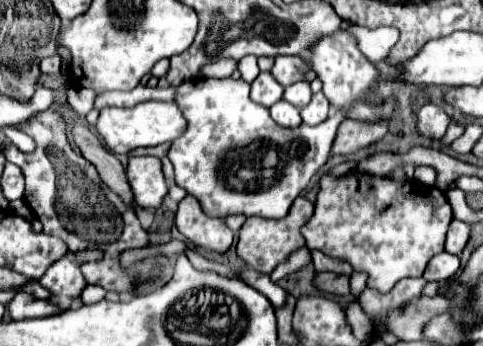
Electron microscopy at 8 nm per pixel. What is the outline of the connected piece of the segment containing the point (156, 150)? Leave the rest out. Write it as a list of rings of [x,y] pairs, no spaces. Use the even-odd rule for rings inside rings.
[[[161,143],[161,145],[155,145],[155,147],[141,147],[141,149],[135,149],[133,153],[129,155],[155,155],[155,157],[165,157],[167,151],[169,151],[171,143]]]

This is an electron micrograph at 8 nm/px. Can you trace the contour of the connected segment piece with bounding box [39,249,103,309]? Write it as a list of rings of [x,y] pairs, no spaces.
[[[83,249],[83,253],[65,253],[59,261],[55,261],[47,273],[39,279],[39,283],[53,293],[51,301],[59,303],[63,309],[69,309],[73,297],[81,295],[85,289],[85,279],[79,269],[79,261],[97,261],[103,257],[101,249]]]

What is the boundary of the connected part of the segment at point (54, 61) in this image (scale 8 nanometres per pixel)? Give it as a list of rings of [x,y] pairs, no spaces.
[[[53,55],[41,61],[41,71],[47,75],[59,75],[61,73],[61,57]]]

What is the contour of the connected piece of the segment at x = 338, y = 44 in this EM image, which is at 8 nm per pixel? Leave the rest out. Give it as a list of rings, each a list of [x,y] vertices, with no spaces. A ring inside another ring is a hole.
[[[335,33],[333,37],[325,37],[321,43],[317,43],[313,49],[311,67],[317,71],[317,77],[323,81],[323,93],[335,107],[353,107],[349,117],[361,119],[361,121],[377,121],[377,119],[391,119],[391,113],[395,111],[395,101],[389,101],[381,107],[371,107],[363,103],[363,97],[367,89],[379,79],[379,73],[373,63],[369,63],[363,53],[357,49],[357,43],[347,33]]]

